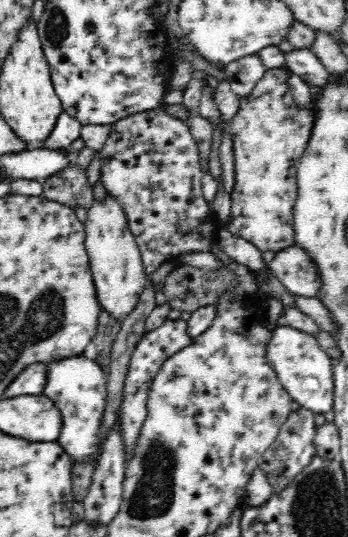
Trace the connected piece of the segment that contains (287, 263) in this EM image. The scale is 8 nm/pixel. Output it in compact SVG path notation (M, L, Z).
M296 246L276 251L271 262L268 262L271 274L292 292L304 297L316 297L319 293L319 270L314 260L307 255L304 248Z

